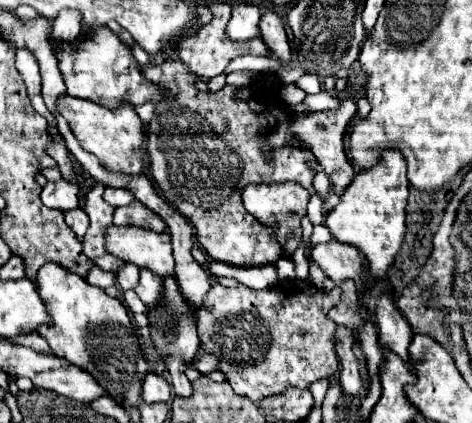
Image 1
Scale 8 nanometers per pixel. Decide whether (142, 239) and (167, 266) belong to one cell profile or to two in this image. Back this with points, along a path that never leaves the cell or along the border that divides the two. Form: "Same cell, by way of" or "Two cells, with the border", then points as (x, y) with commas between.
Same cell, by way of (147, 242), (164, 255)

